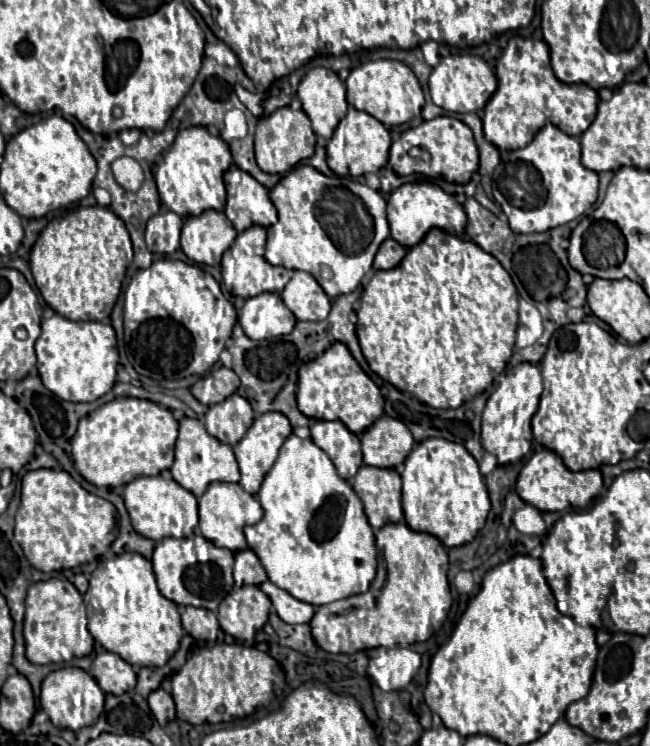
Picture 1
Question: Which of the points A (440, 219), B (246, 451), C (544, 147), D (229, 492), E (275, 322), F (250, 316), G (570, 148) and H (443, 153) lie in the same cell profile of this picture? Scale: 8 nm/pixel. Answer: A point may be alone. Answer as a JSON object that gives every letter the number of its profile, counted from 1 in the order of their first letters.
{"A":1,"B":2,"C":3,"D":4,"E":5,"F":5,"G":3,"H":6}

